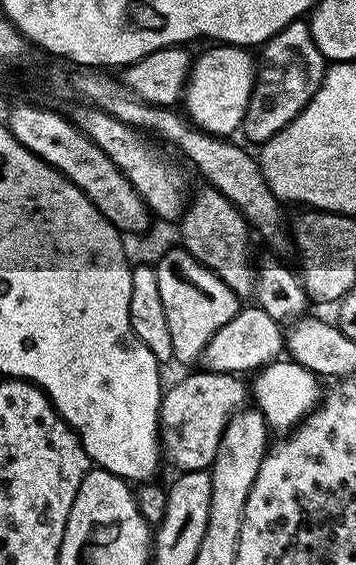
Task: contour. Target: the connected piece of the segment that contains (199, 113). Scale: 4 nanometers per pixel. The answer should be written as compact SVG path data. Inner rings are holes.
M212 45L209 51L198 54L188 70L188 83L184 87L182 107L187 118L201 131L221 137L232 137L240 131L240 122L246 113L250 93L256 80L256 63L243 47Z

